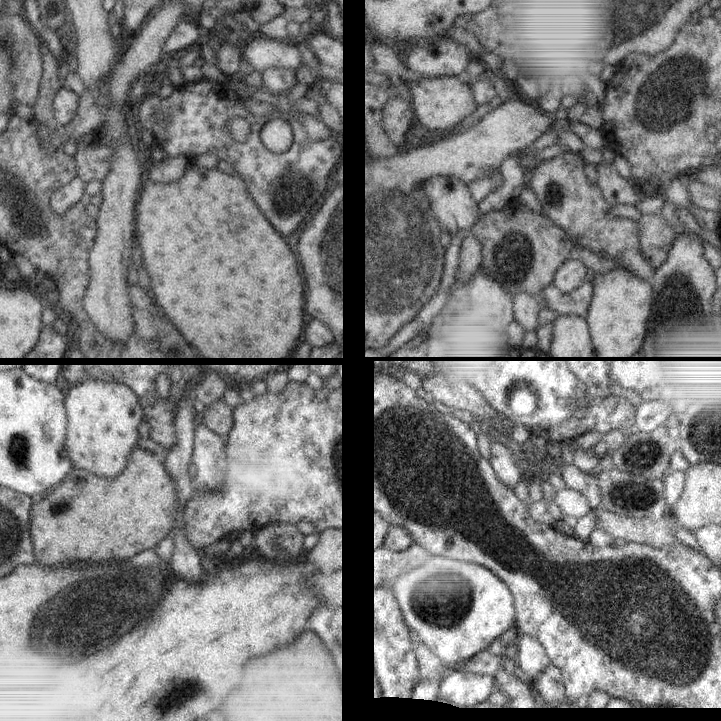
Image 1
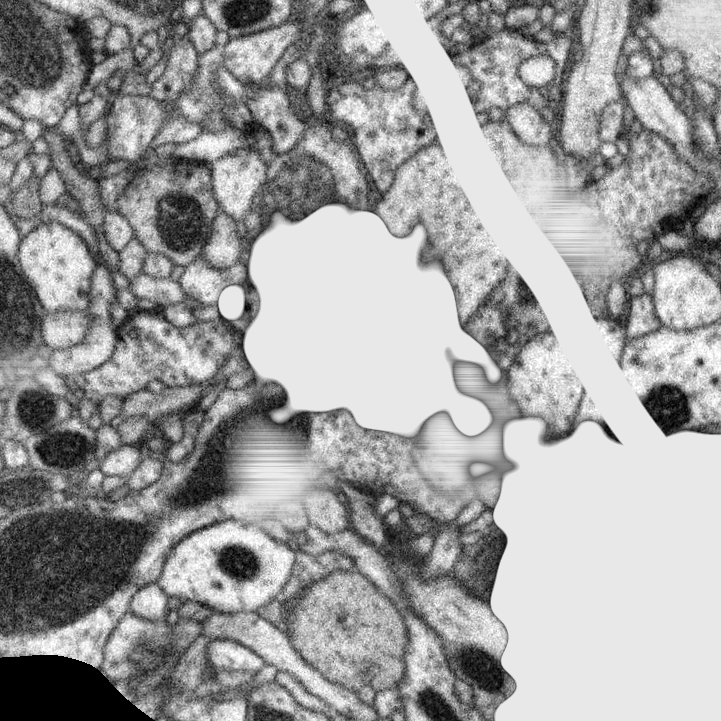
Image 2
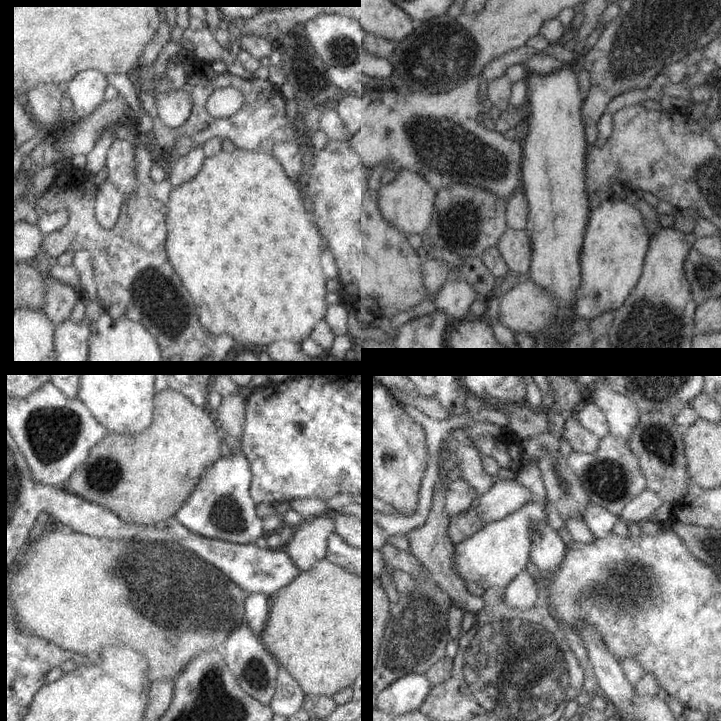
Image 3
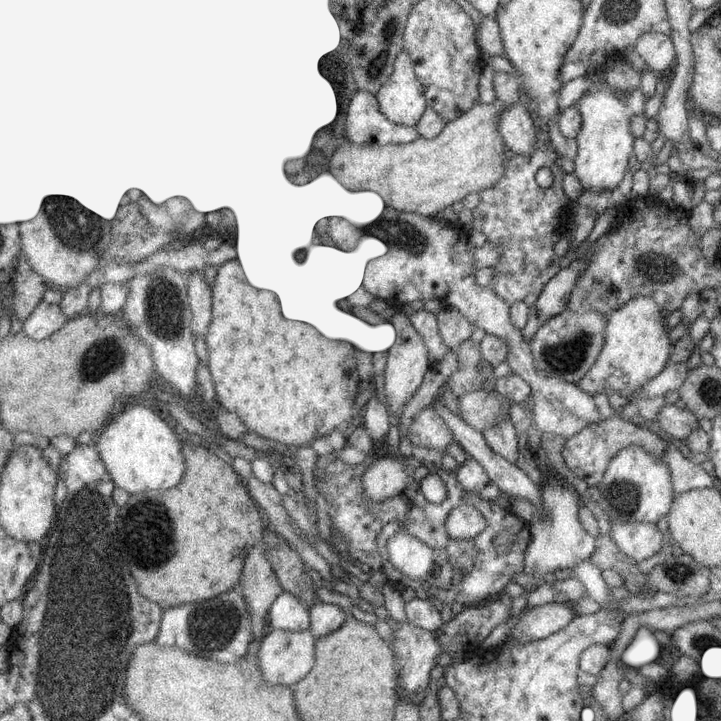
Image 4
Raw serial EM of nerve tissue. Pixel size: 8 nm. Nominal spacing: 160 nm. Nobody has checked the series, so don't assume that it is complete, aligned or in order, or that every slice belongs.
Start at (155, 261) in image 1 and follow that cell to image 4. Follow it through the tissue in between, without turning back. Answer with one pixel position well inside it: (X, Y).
(280, 357)

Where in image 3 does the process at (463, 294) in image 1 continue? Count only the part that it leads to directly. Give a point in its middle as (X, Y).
(455, 297)

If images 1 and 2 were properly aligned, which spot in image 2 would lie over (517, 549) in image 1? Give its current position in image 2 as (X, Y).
(168, 512)

